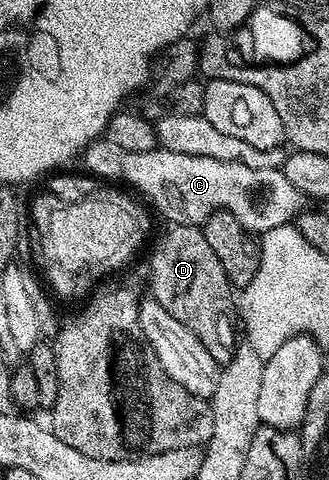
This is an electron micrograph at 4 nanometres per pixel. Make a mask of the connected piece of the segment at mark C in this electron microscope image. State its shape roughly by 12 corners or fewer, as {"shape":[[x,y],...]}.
{"shape":[[91,142],[94,178],[134,185],[173,225],[225,209],[262,235],[301,216],[281,169]]}

